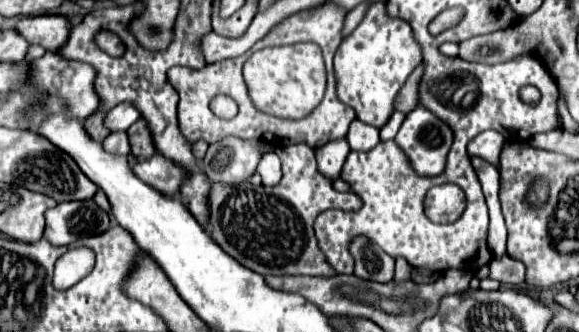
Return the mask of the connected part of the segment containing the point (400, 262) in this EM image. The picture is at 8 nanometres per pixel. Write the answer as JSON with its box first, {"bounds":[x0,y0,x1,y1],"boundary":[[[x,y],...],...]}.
{"bounds":[394,258,410,282],"boundary":[[[396,258],[396,274],[394,274],[394,280],[396,282],[402,282],[402,280],[410,280],[410,264],[404,260],[404,258]]]}

